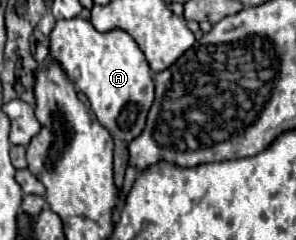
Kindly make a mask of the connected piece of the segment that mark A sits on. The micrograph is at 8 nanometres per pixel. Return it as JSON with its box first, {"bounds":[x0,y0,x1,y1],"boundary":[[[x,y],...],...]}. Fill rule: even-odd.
{"bounds":[49,16,155,142],"boundary":[[[79,16],[71,20],[57,20],[49,40],[49,56],[63,66],[75,88],[89,98],[91,110],[111,136],[123,142],[131,142],[139,136],[155,98],[155,82],[149,62],[135,40],[119,28],[99,32],[89,20]]]}

